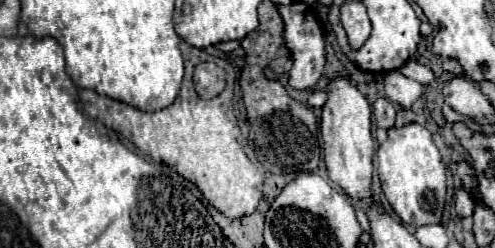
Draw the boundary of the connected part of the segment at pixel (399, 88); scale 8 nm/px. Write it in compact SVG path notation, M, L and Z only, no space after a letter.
M395 71L385 77L385 93L393 103L399 103L401 107L411 107L411 103L421 97L423 85Z

